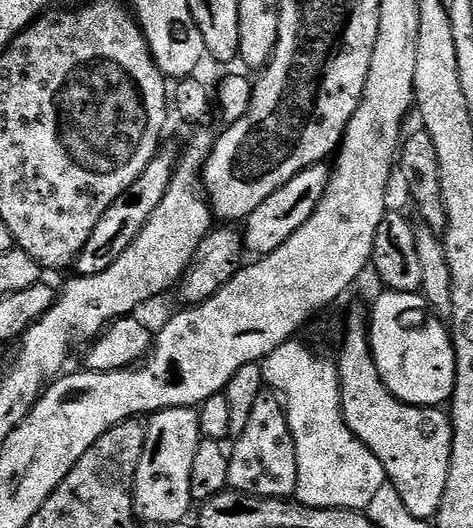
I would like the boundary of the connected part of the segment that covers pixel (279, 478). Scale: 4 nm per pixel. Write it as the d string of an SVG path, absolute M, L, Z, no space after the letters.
M262 394L251 409L246 429L232 441L229 452L229 488L248 496L292 497L297 491L297 451L284 403L276 395Z

